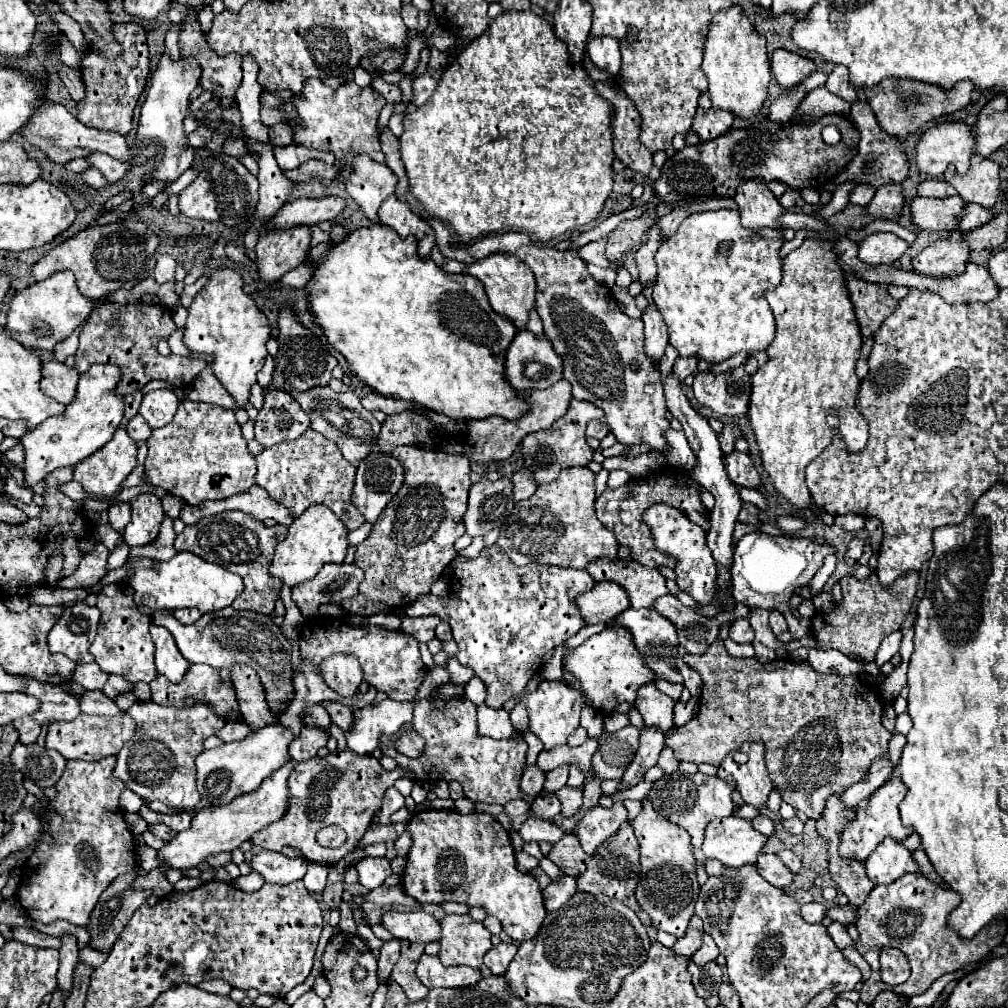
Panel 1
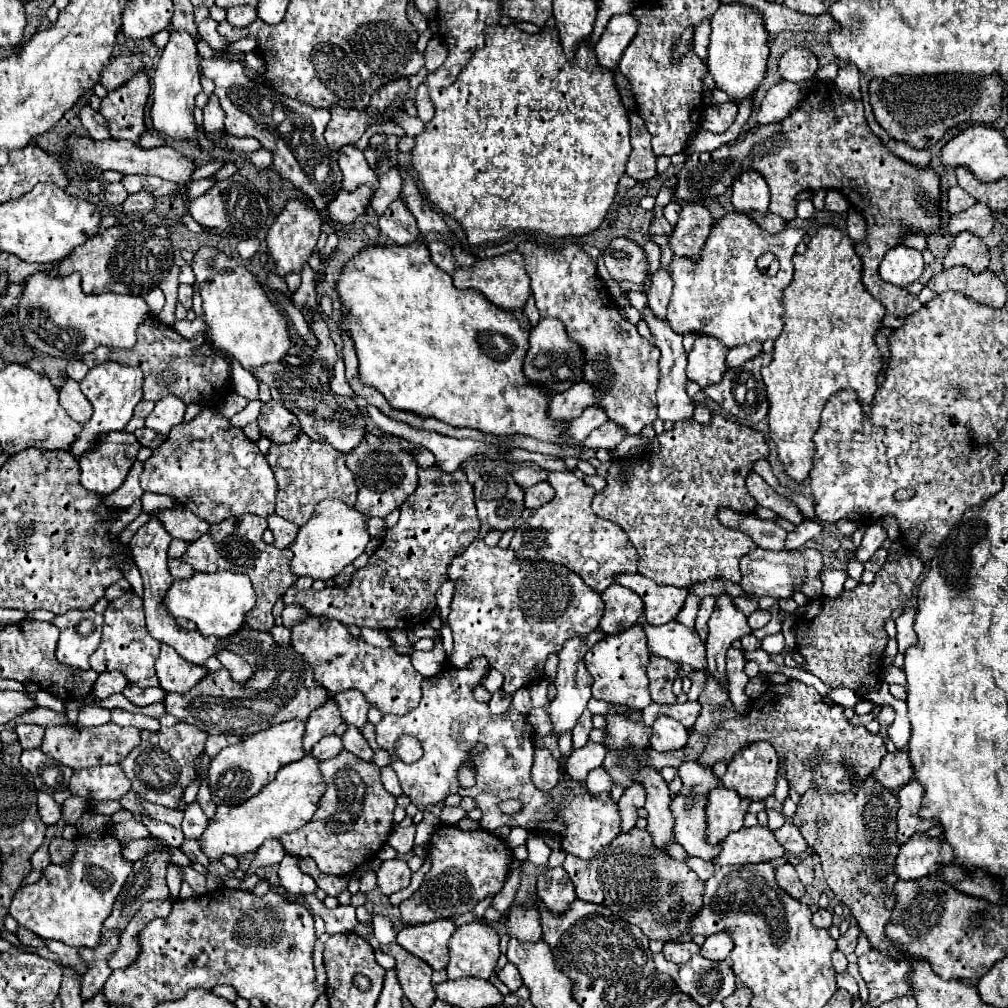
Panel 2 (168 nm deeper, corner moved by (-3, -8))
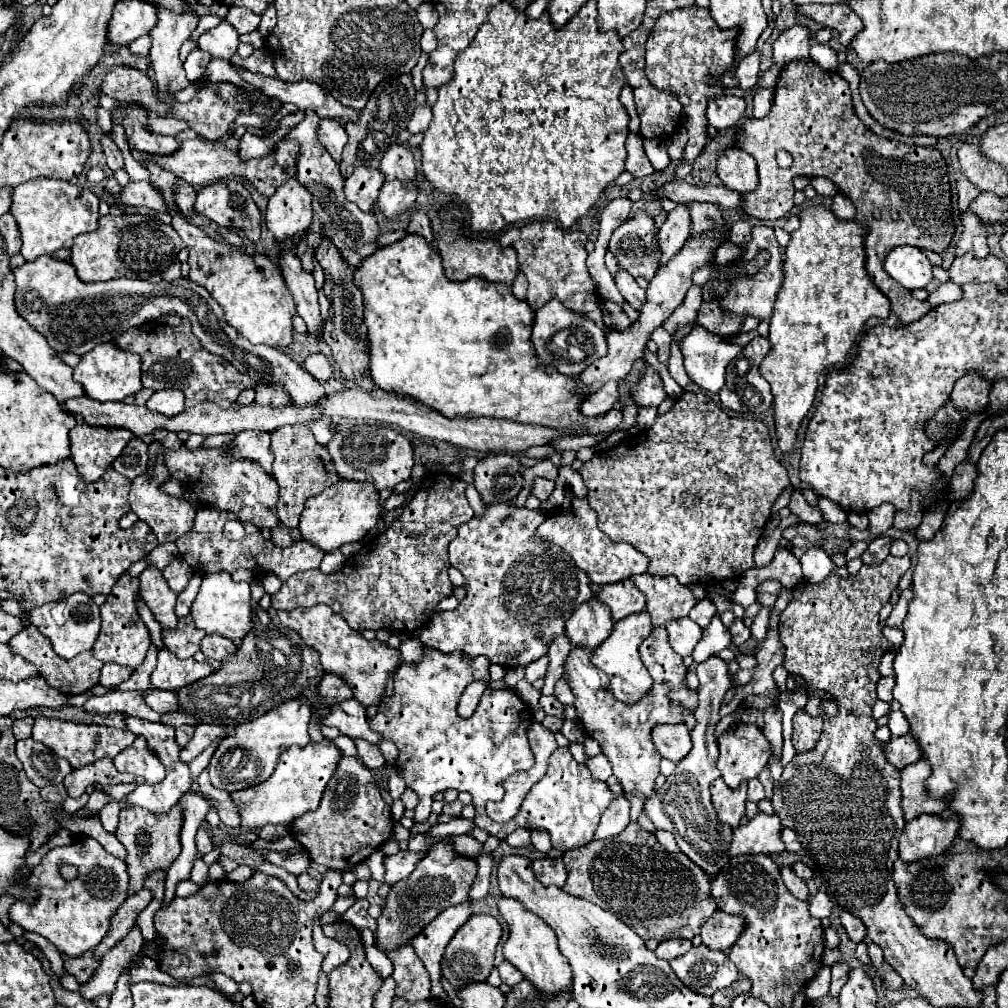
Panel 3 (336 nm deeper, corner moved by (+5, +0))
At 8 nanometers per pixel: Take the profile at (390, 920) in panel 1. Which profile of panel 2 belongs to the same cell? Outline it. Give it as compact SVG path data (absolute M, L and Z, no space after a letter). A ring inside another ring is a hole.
M435 920L419 926L403 926L397 932L397 944L417 958L425 960L433 970L443 970L449 962L447 942L455 932L451 920Z

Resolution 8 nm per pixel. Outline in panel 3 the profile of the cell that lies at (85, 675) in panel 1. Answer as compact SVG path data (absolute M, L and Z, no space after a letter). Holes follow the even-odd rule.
M105 664L101 670L101 684L103 686L117 686L123 680L129 680L131 674L133 674L131 668L125 668L119 664Z

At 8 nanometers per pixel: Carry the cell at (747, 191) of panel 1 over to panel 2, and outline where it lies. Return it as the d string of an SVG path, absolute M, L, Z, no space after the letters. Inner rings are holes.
M743 172L733 182L731 200L737 212L767 214L769 212L769 186L759 172Z

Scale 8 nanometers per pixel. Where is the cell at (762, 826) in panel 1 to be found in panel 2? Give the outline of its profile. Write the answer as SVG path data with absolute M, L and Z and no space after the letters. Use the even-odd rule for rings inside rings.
M785 824L783 828L775 830L773 836L787 852L791 852L795 856L799 856L807 848L807 842L803 842L803 836L799 834L799 828L795 824Z

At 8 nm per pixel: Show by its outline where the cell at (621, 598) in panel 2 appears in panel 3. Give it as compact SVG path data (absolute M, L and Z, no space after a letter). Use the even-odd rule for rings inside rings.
M631 580L601 586L597 598L609 606L613 622L645 610L645 594Z

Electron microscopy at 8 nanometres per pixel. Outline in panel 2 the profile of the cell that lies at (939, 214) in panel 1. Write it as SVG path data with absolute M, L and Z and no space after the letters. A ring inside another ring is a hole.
M979 202L959 214L951 214L947 222L947 232L951 236L957 236L967 230L971 234L977 234L977 238L983 238L989 234L991 228L993 228L993 212Z

